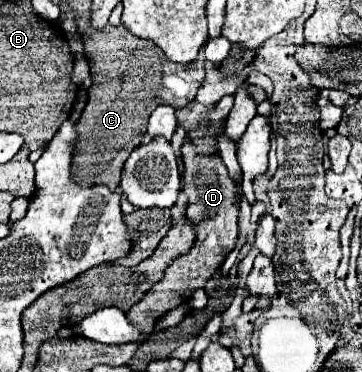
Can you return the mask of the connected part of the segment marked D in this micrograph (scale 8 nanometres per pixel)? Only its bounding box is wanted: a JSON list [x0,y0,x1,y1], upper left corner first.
[126,144,239,334]

